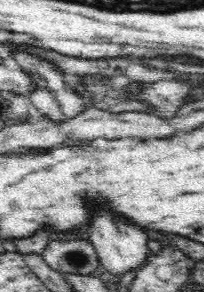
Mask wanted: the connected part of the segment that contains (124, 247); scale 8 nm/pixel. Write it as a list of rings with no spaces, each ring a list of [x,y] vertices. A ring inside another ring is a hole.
[[[97,216],[91,224],[89,240],[97,262],[109,274],[122,275],[141,268],[151,256],[147,234],[131,224],[109,222],[111,216]]]

